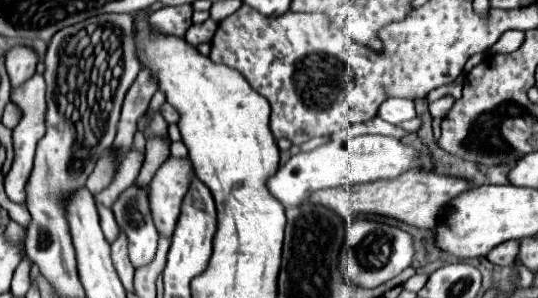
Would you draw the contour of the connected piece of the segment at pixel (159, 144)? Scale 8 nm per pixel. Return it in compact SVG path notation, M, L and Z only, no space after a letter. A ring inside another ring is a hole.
M154 137L146 143L146 159L144 159L140 175L136 179L136 187L140 187L140 189L148 187L148 183L152 181L156 169L168 159L168 155L170 155L168 147L170 147L170 143L164 141L164 139L158 139L158 137Z

